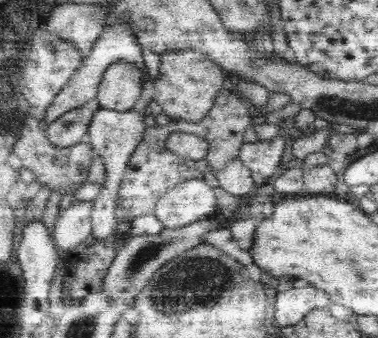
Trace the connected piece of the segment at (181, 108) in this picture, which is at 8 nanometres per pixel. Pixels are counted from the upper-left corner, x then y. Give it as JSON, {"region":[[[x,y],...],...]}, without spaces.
{"region":[[[177,49],[160,54],[160,68],[153,79],[156,102],[170,121],[201,122],[212,109],[223,87],[222,67],[206,53],[195,49]]]}

